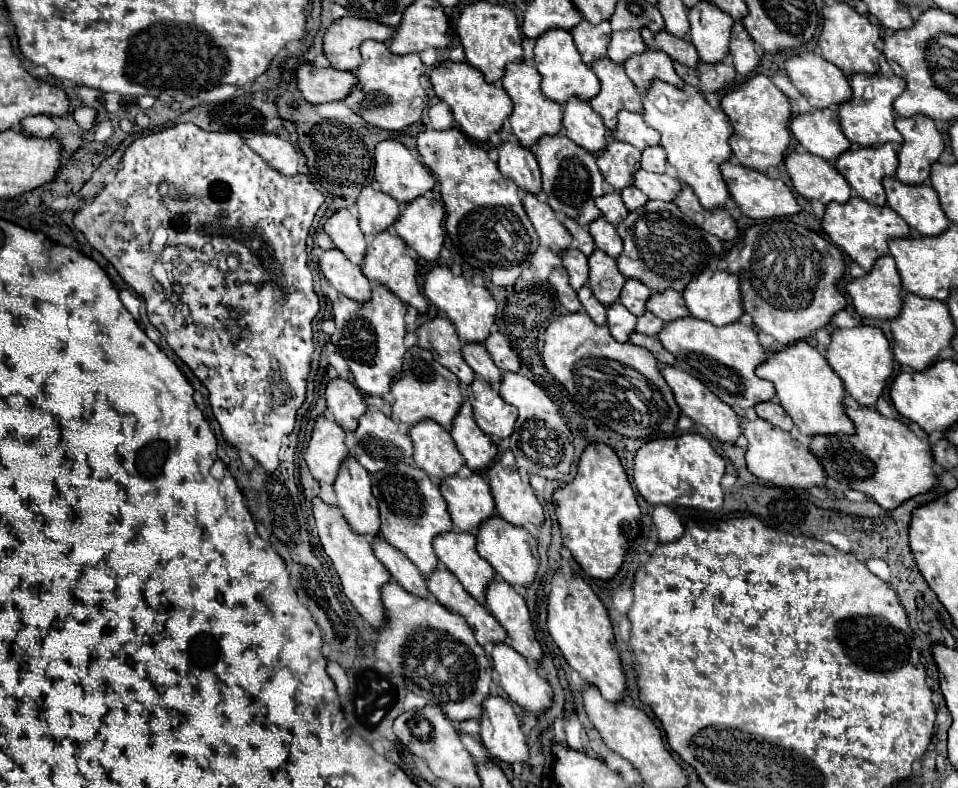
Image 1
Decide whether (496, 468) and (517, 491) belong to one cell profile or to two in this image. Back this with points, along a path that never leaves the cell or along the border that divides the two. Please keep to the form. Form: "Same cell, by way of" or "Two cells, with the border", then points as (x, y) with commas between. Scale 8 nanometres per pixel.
Same cell, by way of (508, 481)

